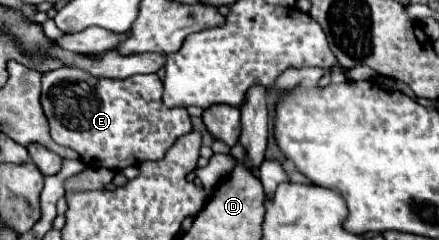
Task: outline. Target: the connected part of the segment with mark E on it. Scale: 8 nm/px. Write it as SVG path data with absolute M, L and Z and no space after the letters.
M61 67L43 75L41 107L49 121L49 133L59 145L71 147L81 155L87 167L107 167L121 171L141 161L159 161L167 149L191 131L189 113L185 109L169 109L163 105L163 83L157 75L133 75L127 79L101 79L79 67Z

